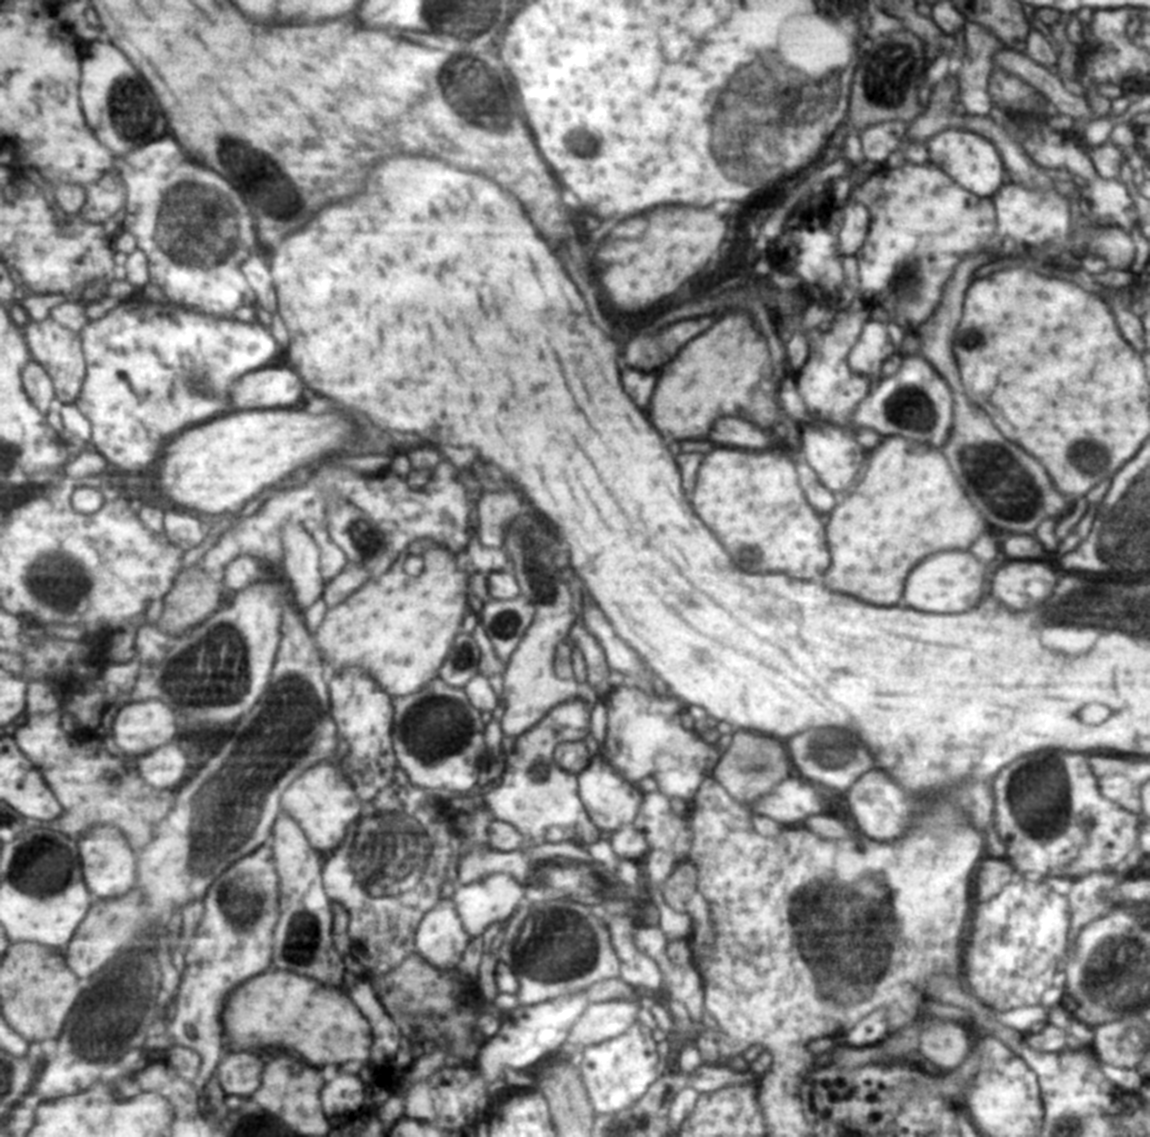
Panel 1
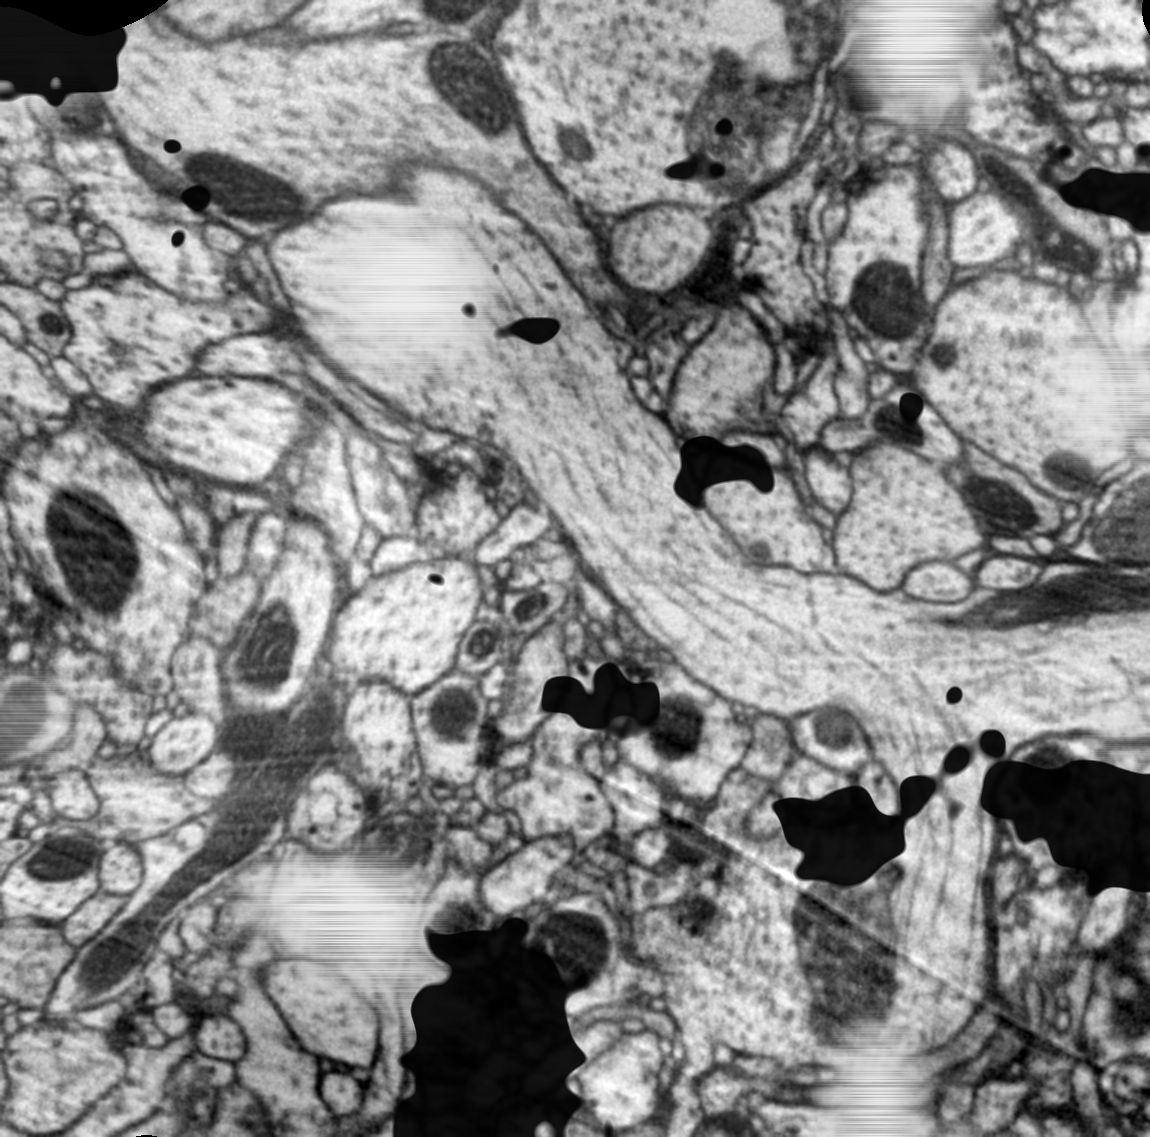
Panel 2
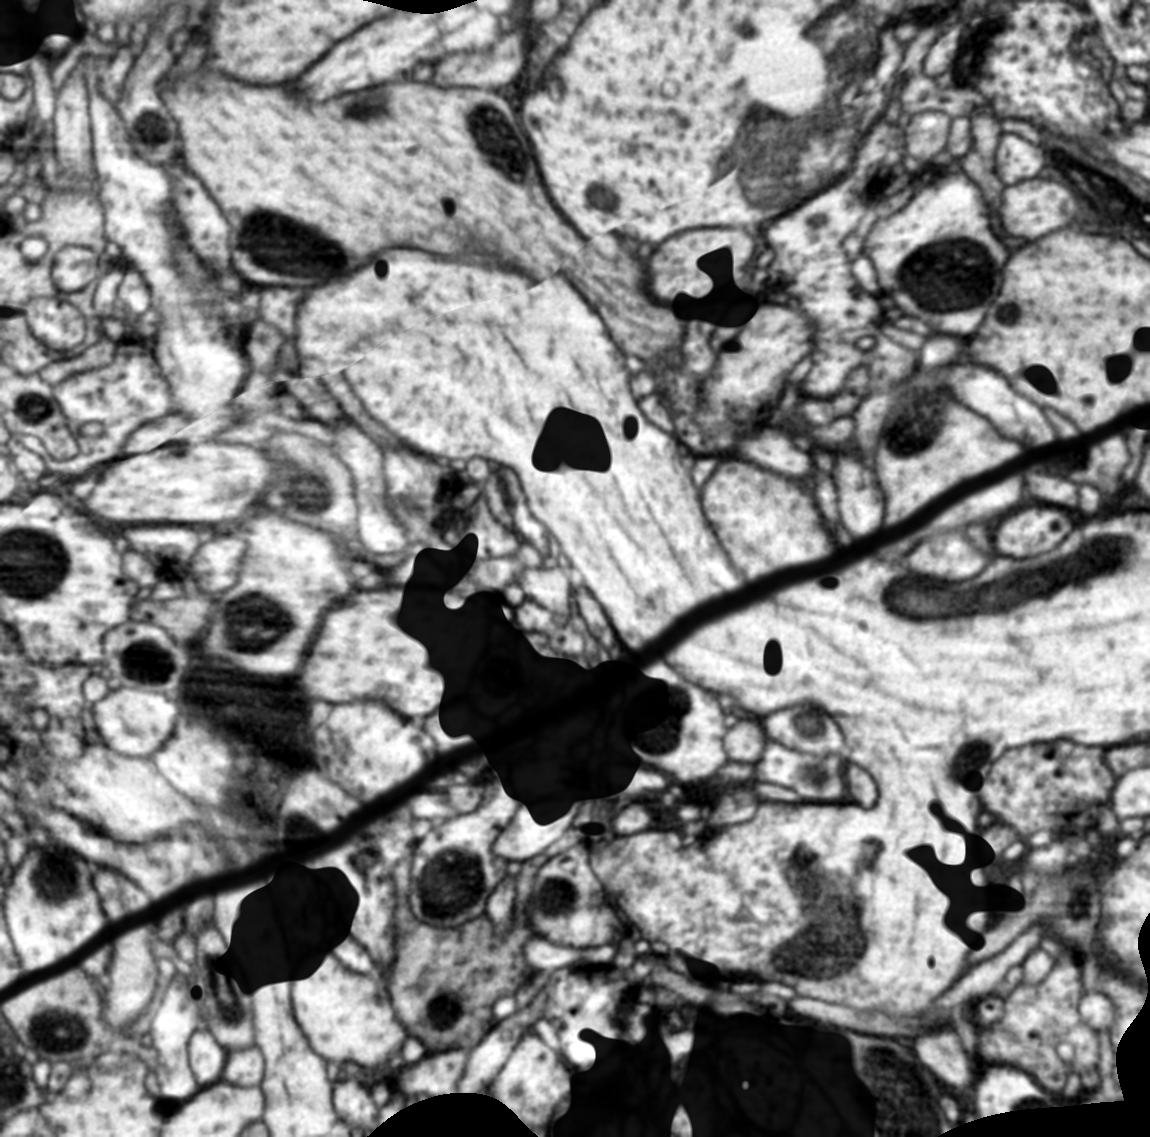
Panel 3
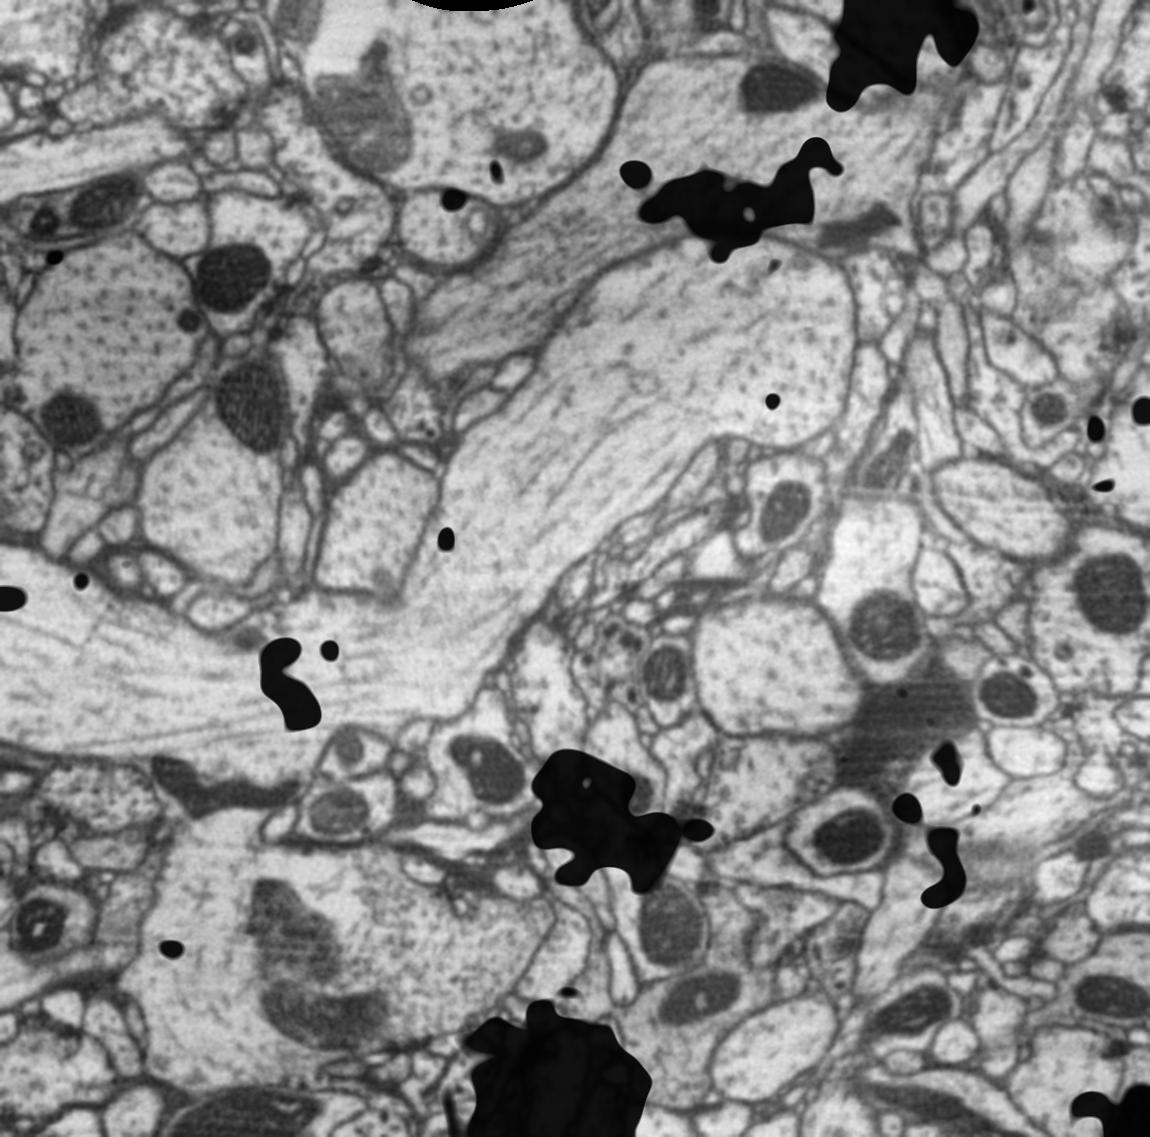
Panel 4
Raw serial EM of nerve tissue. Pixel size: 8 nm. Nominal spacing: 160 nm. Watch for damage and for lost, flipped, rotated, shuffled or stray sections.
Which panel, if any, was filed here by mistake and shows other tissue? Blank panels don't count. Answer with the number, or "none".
none

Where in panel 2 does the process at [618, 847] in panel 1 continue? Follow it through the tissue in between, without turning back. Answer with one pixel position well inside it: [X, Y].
[651, 847]

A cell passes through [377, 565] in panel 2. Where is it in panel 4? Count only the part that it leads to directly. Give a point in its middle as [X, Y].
[713, 559]

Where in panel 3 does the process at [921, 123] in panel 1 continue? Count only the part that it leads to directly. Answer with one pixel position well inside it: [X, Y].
[928, 132]

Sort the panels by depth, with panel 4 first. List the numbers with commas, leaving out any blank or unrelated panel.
4, 3, 2, 1

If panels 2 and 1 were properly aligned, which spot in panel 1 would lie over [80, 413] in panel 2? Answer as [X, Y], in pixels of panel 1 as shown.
[78, 471]

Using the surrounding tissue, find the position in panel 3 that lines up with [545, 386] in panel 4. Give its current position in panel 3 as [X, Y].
[613, 407]

